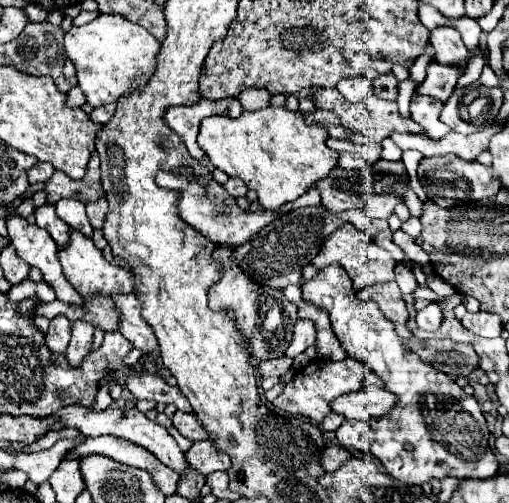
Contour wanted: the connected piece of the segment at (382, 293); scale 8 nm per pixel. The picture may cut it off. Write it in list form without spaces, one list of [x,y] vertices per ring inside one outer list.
[[[396,282],[372,284],[364,290],[358,290],[356,294],[358,294],[358,298],[362,298],[366,302],[374,302],[386,320],[406,324],[408,310],[406,310],[406,302],[402,300],[402,294],[400,294],[400,288]]]

